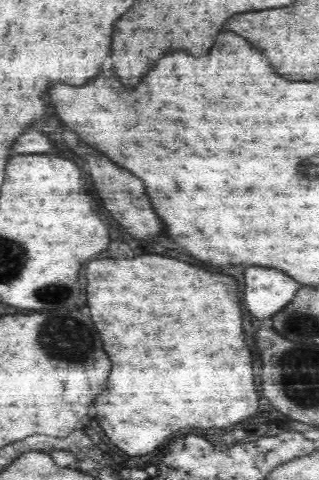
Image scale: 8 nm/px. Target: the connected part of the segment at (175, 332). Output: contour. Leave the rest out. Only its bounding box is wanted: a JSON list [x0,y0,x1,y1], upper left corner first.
[85,253,259,455]

